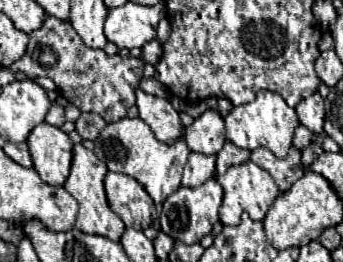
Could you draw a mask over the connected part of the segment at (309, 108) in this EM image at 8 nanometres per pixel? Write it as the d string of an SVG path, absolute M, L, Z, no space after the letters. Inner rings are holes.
M315 92L313 96L309 96L307 100L301 100L297 106L297 116L299 122L309 128L313 134L321 134L323 132L323 120L325 120L325 106L323 106L323 98L319 96L319 92Z

